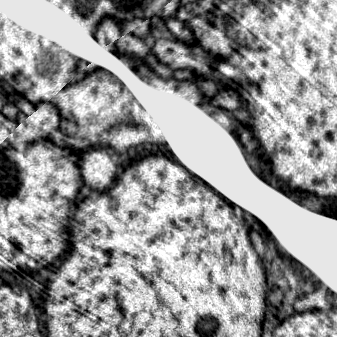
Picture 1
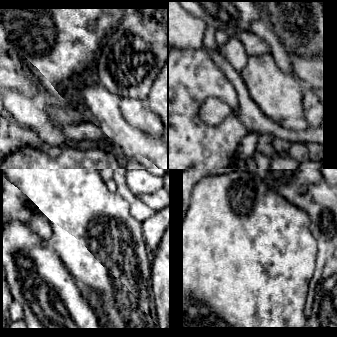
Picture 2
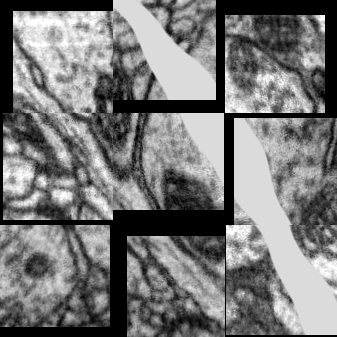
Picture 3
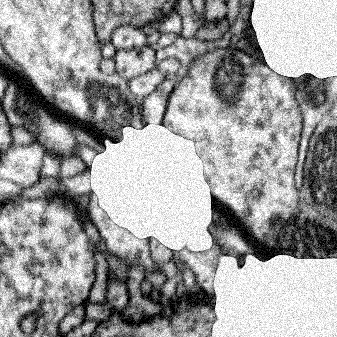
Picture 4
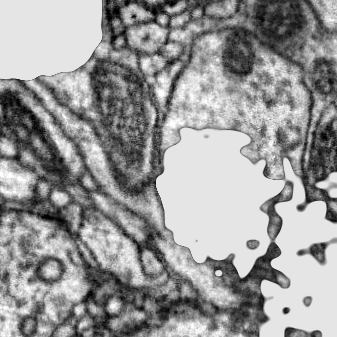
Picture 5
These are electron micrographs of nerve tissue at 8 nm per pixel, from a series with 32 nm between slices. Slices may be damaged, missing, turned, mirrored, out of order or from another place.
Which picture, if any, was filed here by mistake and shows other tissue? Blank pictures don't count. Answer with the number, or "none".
1

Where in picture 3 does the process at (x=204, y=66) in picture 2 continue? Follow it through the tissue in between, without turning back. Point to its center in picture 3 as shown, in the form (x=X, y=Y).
(x=14, y=236)

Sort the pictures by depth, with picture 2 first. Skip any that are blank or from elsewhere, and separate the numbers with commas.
2, 5, 3, 4

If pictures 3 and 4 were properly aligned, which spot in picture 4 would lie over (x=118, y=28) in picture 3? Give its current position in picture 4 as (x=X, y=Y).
(x=125, y=54)

